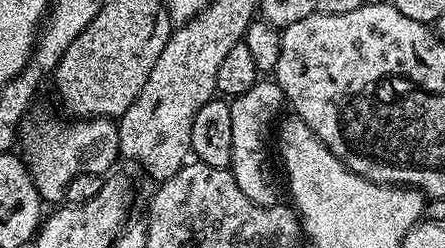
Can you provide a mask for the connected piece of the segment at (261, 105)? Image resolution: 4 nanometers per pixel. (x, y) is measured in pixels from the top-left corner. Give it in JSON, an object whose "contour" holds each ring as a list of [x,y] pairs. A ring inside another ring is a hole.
{"contour":[[[260,79],[254,83],[247,93],[233,98],[230,106],[232,113],[232,161],[229,170],[236,179],[236,185],[254,204],[262,207],[275,206],[278,202],[280,187],[273,169],[270,167],[272,159],[272,136],[281,118],[282,107],[285,108],[286,98],[282,87],[275,81]],[[270,145],[270,151],[268,149]]]}

